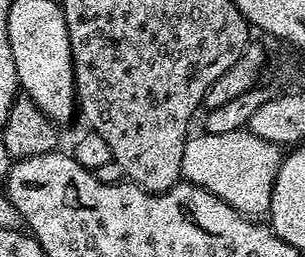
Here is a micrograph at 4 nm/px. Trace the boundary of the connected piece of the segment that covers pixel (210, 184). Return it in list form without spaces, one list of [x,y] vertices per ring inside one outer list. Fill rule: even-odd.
[[[249,130],[213,134],[192,135],[185,146],[182,179],[196,184],[233,206],[248,218],[263,218],[271,211],[271,195],[284,153],[280,145],[265,142]]]

